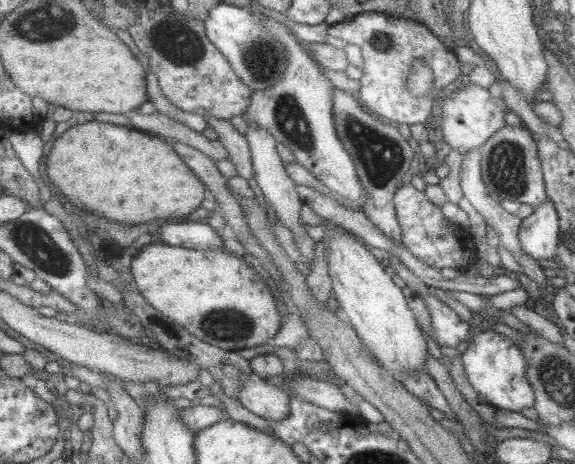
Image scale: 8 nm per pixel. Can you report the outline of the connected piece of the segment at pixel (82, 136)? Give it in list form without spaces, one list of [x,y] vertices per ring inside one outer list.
[[[96,120],[74,125],[56,140],[48,156],[47,170],[52,182],[72,200],[71,204],[124,224],[195,214],[203,208],[209,189],[166,139]]]

